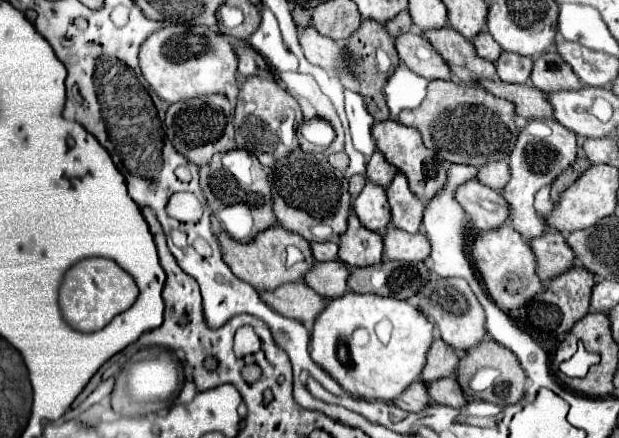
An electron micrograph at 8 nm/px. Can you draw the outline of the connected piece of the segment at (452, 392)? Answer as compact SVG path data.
M455 376L441 378L441 380L433 382L433 384L429 384L429 394L431 394L433 402L445 404L445 406L453 406L453 408L463 408L469 402L465 392L457 384Z

